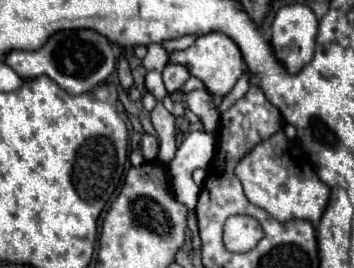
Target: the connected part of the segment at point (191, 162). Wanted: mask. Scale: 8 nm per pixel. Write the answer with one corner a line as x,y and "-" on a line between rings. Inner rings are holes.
191,132
177,148
175,158
167,164
173,196
189,210
195,208
199,198
199,186
193,182
191,174
195,168
207,166
213,154
215,154
215,138
207,132

